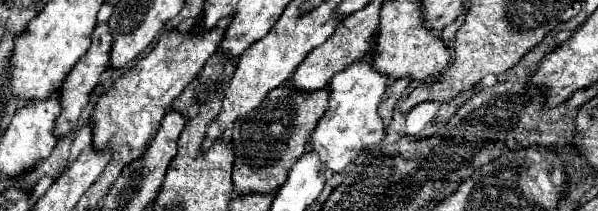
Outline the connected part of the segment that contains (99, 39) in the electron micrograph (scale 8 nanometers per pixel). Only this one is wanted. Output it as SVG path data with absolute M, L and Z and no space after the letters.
M106 23L96 25L96 29L94 29L94 33L92 33L92 45L90 45L90 49L88 49L86 55L76 63L76 67L68 73L66 81L62 83L62 89L60 89L60 97L62 97L62 115L58 117L58 125L56 125L56 135L58 135L58 137L64 137L64 133L70 133L72 129L76 129L80 111L86 107L92 89L98 85L100 75L110 67L112 39L114 39L114 37L112 37L112 33L110 33L110 29L108 29Z

